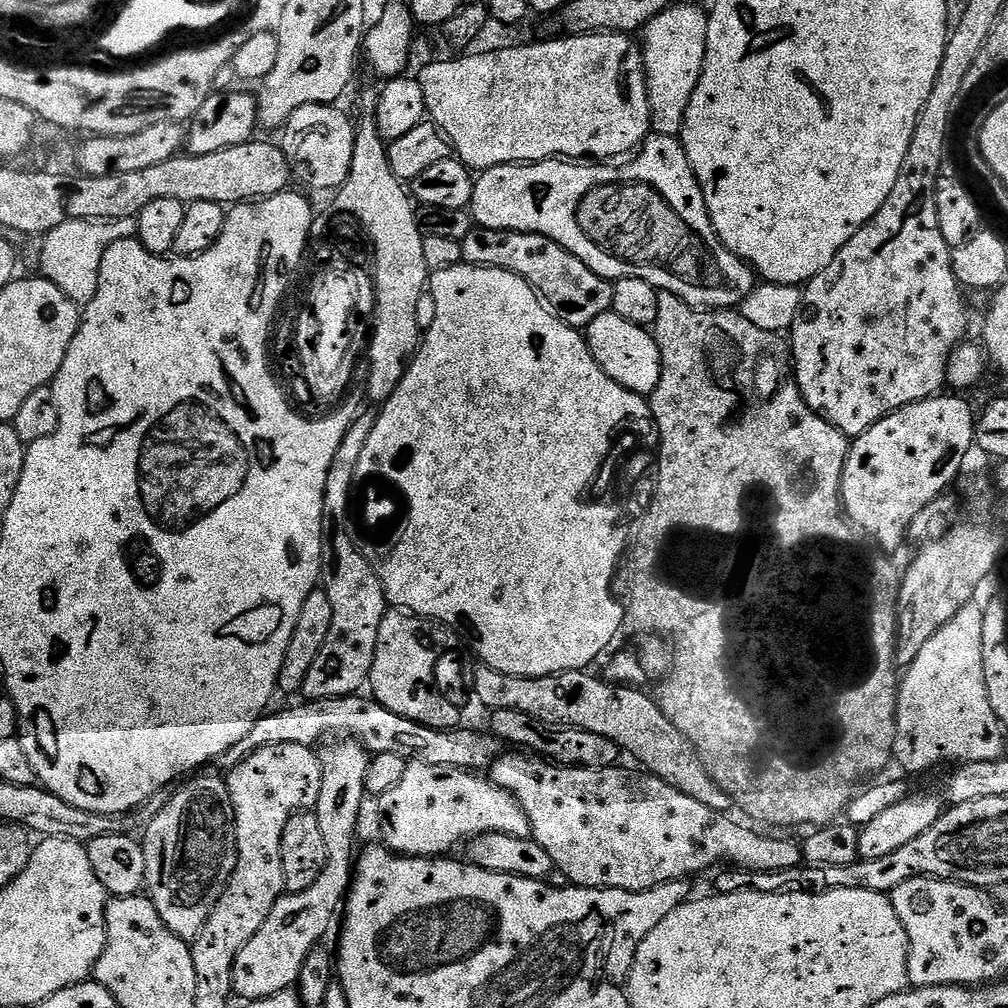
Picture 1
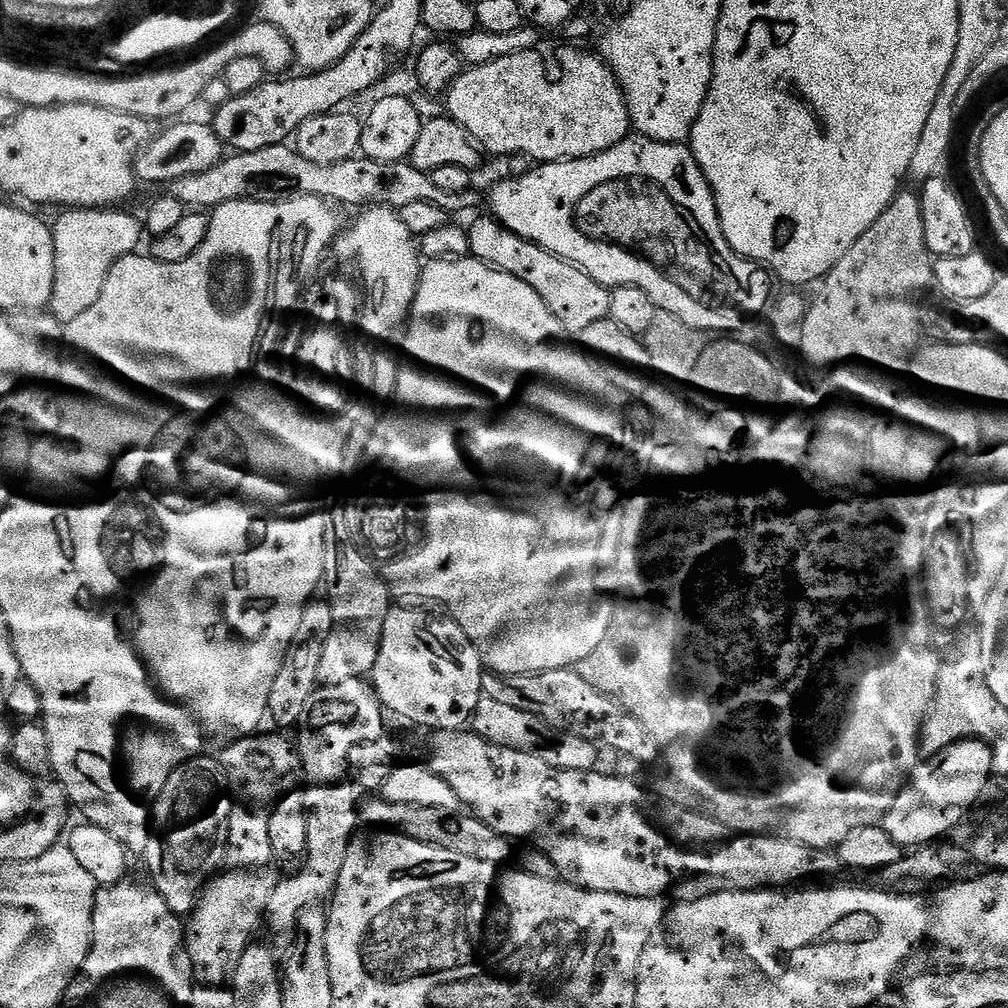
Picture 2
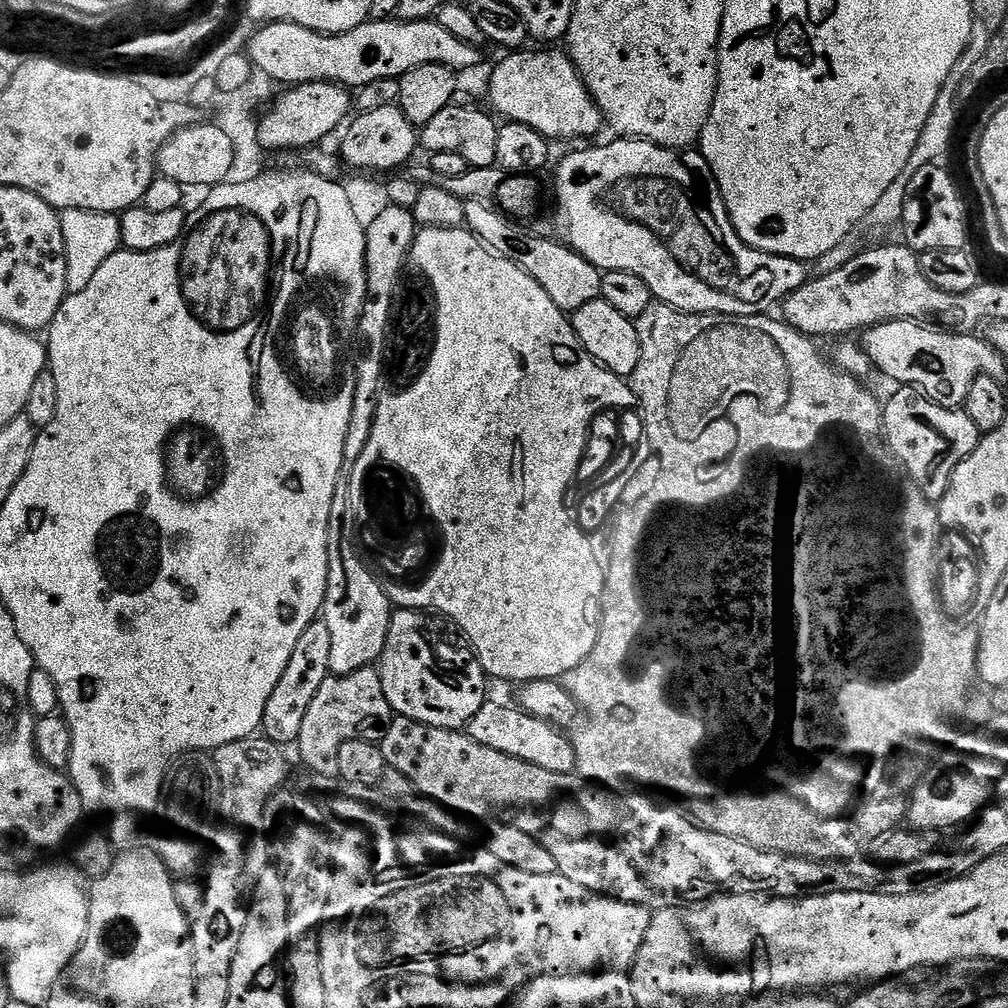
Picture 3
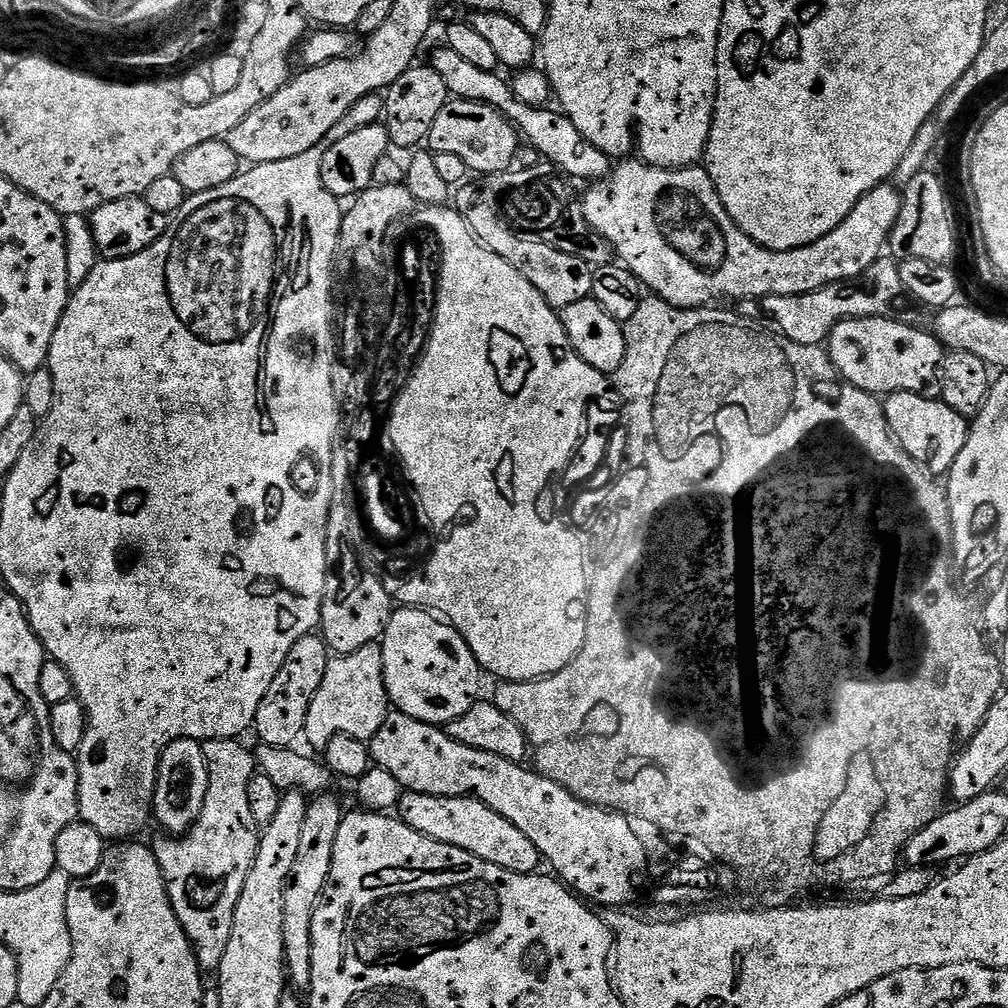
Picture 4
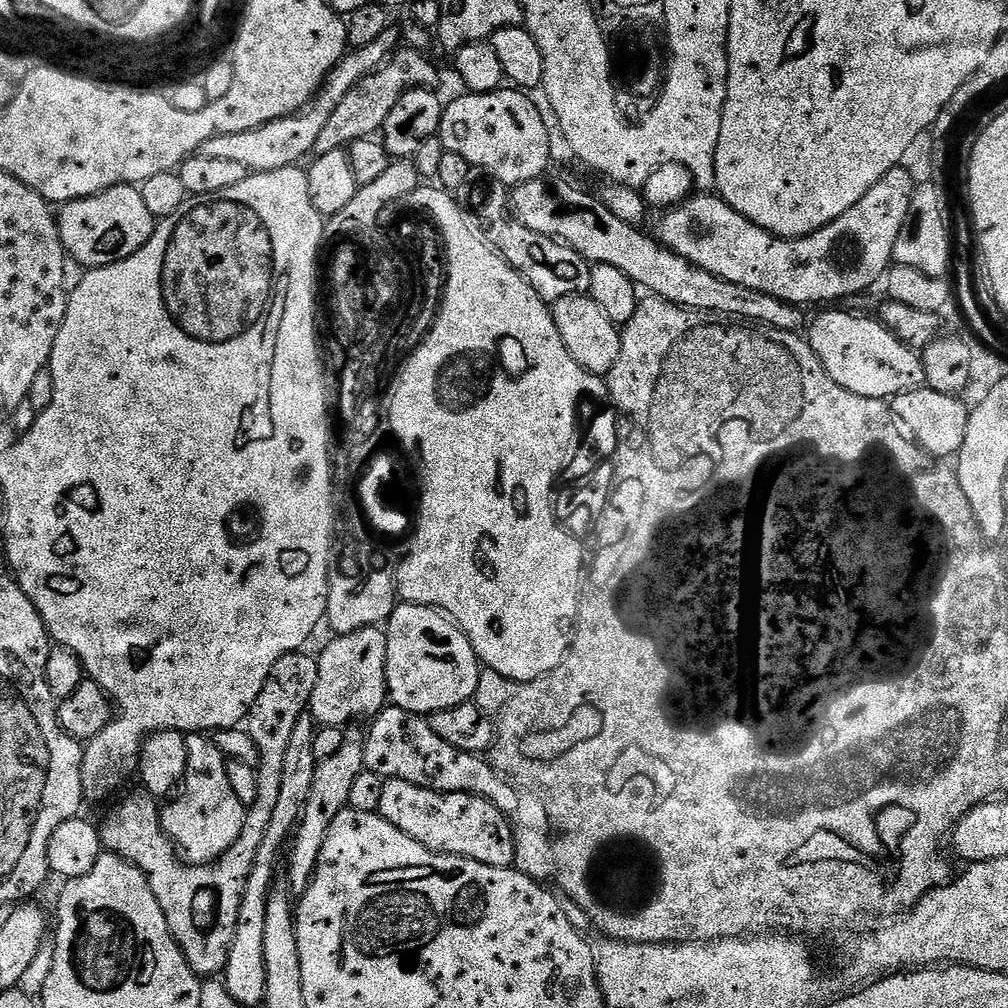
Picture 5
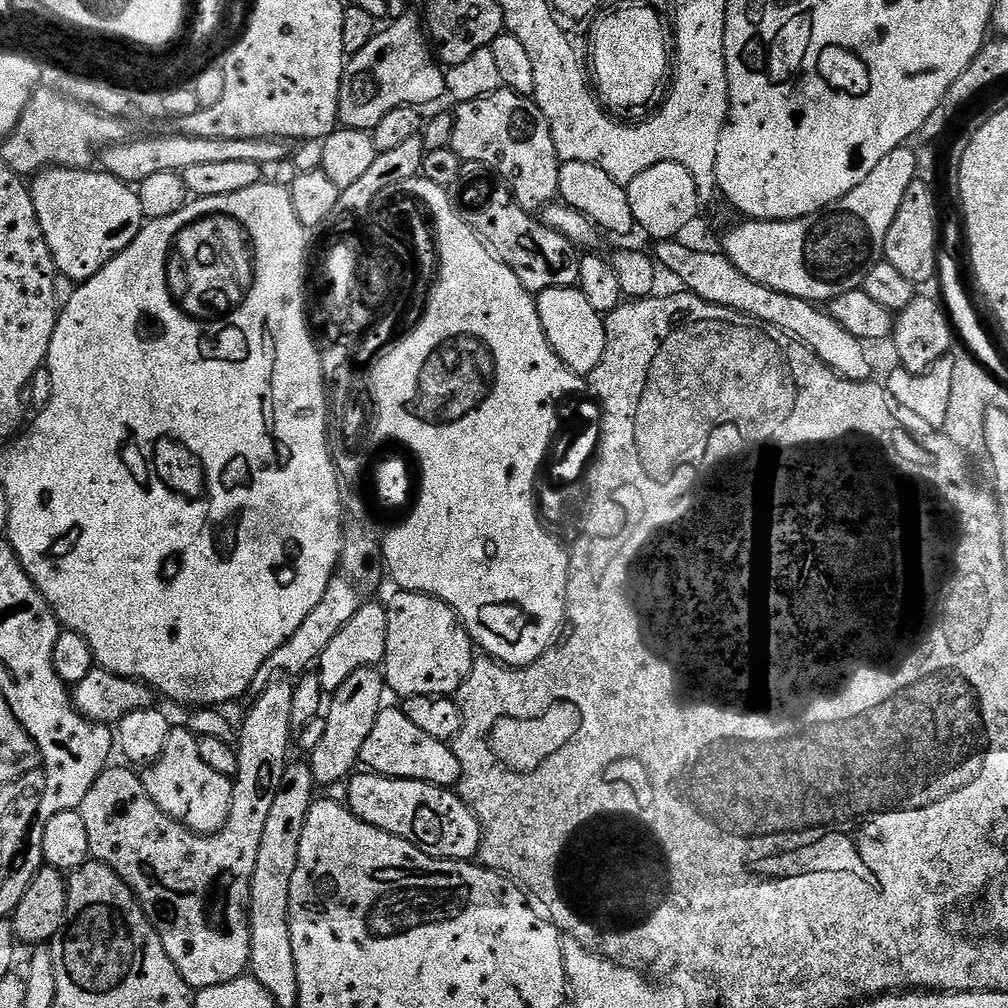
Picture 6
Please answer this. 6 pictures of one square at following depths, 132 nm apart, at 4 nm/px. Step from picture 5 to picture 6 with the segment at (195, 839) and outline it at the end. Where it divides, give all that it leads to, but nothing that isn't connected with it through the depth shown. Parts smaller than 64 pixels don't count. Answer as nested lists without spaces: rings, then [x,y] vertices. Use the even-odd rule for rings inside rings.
[[[186,726],[173,727],[166,750],[142,779],[151,800],[163,812],[185,828],[200,835],[216,833],[228,821],[232,805],[233,781],[216,770],[210,770],[198,754],[198,738]]]

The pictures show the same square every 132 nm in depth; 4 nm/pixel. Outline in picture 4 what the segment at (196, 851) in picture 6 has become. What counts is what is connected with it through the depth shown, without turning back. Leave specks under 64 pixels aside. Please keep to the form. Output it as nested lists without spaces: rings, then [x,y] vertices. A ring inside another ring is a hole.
[[[313,634],[298,638],[294,642],[294,650],[286,654],[286,662],[282,662],[282,670],[270,682],[270,690],[266,690],[266,698],[262,698],[262,706],[258,706],[254,732],[260,735],[260,744],[269,744],[275,748],[291,748],[304,735],[306,714],[310,710],[310,702],[314,694],[318,694],[318,686],[322,686],[322,678],[326,678],[326,666],[330,659],[330,649],[323,635]]]

